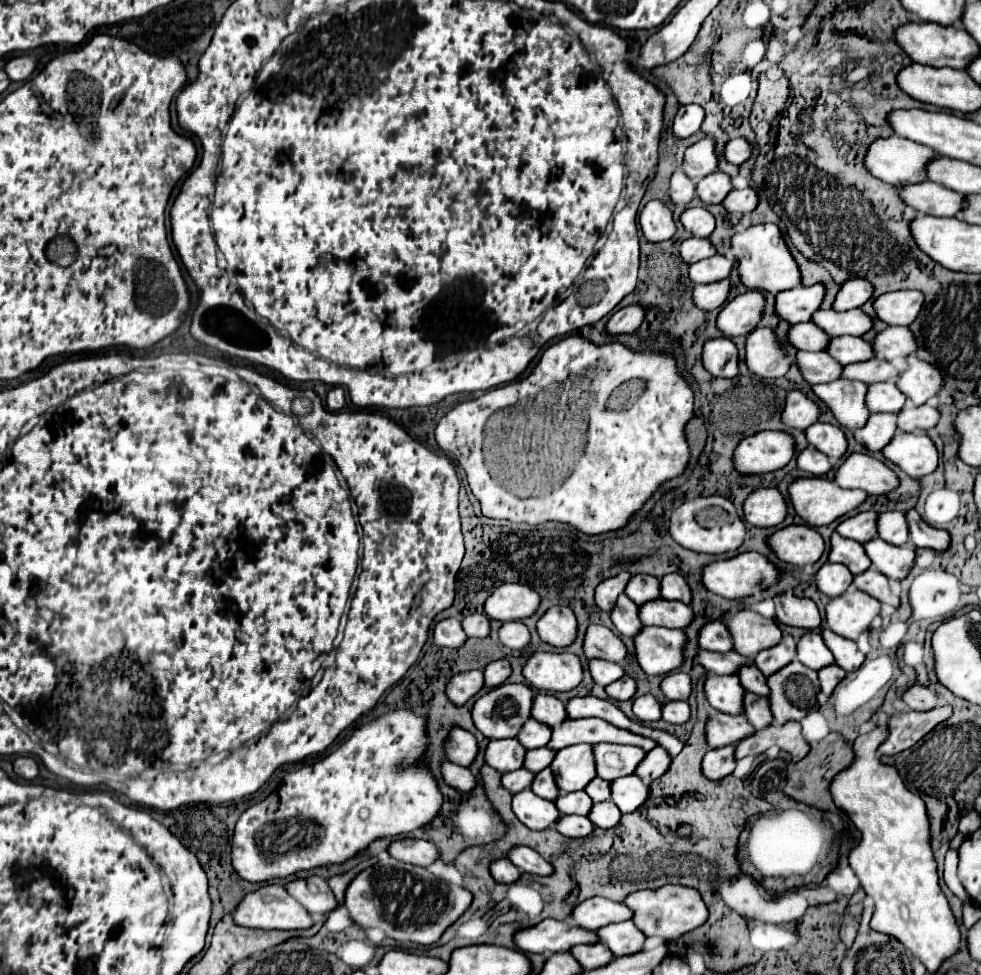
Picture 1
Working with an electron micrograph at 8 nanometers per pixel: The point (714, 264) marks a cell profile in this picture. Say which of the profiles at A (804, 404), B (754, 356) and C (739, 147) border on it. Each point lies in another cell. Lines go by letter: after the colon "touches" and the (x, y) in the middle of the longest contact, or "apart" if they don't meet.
A: apart
B: apart
C: apart

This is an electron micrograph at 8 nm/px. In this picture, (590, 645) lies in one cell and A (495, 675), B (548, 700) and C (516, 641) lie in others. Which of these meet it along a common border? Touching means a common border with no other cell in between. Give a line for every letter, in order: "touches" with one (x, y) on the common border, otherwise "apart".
A: apart
B: apart
C: apart

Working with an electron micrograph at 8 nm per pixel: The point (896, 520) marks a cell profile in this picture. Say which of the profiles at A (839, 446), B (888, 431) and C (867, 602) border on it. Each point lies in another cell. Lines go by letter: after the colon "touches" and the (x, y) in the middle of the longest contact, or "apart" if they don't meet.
A: apart
B: apart
C: apart

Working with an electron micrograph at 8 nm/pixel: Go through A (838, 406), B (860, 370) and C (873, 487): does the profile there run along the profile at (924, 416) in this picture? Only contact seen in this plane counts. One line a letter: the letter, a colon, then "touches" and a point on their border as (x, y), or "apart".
A: apart
B: apart
C: apart

